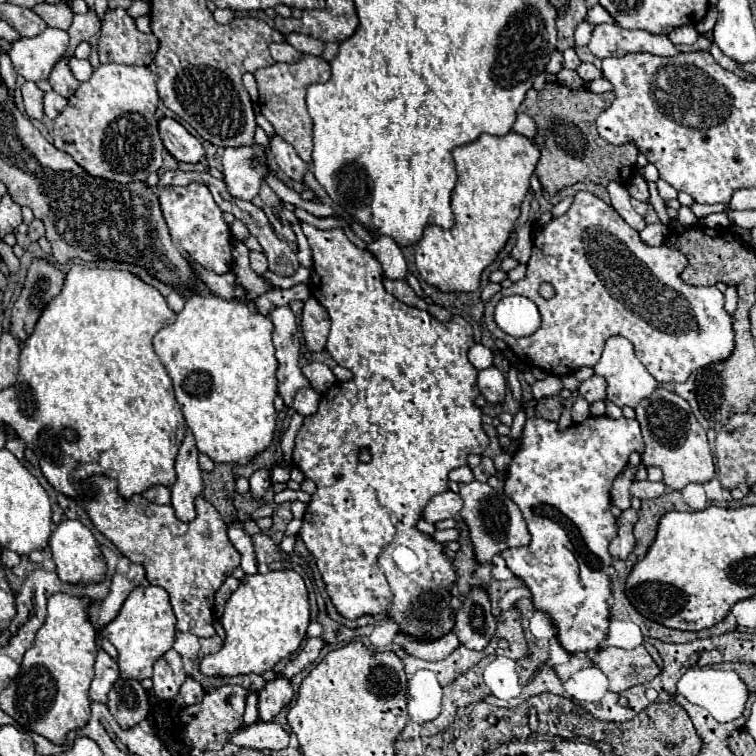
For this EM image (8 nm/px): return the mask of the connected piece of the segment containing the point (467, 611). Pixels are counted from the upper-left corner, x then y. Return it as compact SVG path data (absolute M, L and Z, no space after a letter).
M474 588L466 596L464 606L456 614L454 632L462 646L478 652L484 650L488 642L494 638L496 620L490 612L490 600L482 590Z

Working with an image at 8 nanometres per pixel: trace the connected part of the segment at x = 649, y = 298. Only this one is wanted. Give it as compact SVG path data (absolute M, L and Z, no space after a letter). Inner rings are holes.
M578 192L576 198L574 198L574 202L572 202L572 206L570 206L570 210L568 210L566 214L562 214L560 218L552 220L550 224L546 224L546 226L534 236L534 246L532 246L532 256L530 256L530 262L528 262L526 278L514 282L510 288L504 288L504 290L500 290L498 294L494 294L494 296L486 302L484 320L486 320L488 330L492 332L492 338L504 340L504 342L510 346L510 350L512 350L522 362L526 362L526 364L530 364L530 366L538 366L538 368L542 368L546 374L552 374L552 376L566 376L568 370L570 370L570 372L576 372L576 370L582 368L582 366L592 368L592 366L600 360L600 354L602 354L602 348L604 348L606 340L608 340L610 336L624 336L624 338L628 338L628 340L634 344L634 350L636 350L638 360L646 366L646 370L648 370L658 382L686 382L688 376L696 373L699 368L704 368L704 366L714 364L714 362L722 362L722 360L726 360L726 358L732 354L732 350L734 350L734 330L732 330L732 316L724 310L724 294L722 294L716 286L690 286L690 284L682 282L682 280L680 280L680 272L684 270L684 266L686 266L686 256L682 256L682 252L678 252L678 250L674 250L674 248L668 248L668 246L658 246L658 248L654 248L654 246L642 244L638 232L632 230L612 206L604 204L600 198L592 196L590 192ZM542 282L550 282L550 284L556 288L556 296L554 296L554 298L546 300L546 298L542 298L542 296L538 294L538 286L540 286ZM508 294L524 294L526 298L530 298L530 300L538 306L538 310L540 310L540 314L542 314L542 326L540 326L532 336L528 336L528 338L512 338L512 336L504 334L504 332L496 326L496 322L494 322L494 318L492 318L494 306L496 306L496 302L498 302L500 298L504 298L504 296L508 296Z

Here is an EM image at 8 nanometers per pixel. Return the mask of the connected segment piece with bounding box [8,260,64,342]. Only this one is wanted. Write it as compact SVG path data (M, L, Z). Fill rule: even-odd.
M34 260L28 274L24 288L18 296L18 300L12 306L12 316L10 316L10 334L24 342L44 308L60 294L64 282L64 274L56 270L48 260Z

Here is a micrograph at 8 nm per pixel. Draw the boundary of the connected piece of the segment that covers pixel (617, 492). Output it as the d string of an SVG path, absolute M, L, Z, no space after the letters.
M626 466L626 470L617 476L610 492L611 503L620 510L628 510L631 507L630 484L634 482L639 466Z

